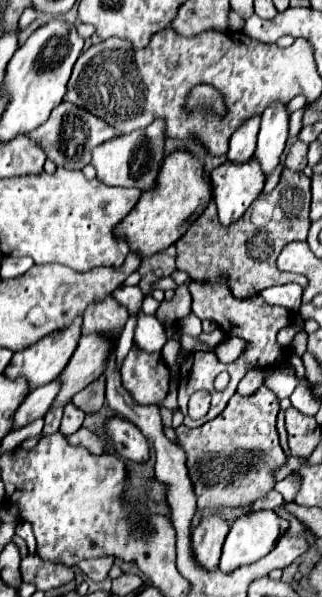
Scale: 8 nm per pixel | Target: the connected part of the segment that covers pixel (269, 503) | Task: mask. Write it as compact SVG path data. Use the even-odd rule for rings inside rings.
M271 490L269 494L265 494L263 498L259 498L253 506L251 506L251 510L277 510L279 506L283 506L283 496L277 492L277 490Z

